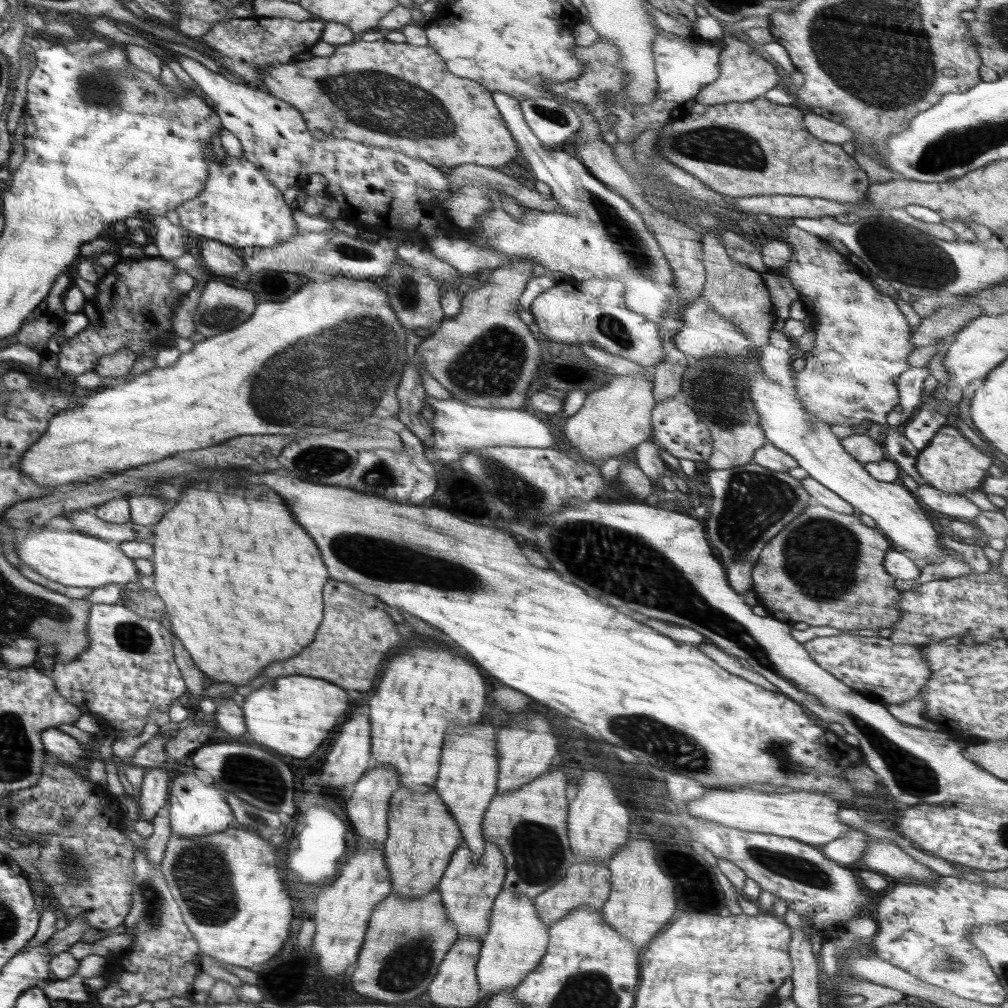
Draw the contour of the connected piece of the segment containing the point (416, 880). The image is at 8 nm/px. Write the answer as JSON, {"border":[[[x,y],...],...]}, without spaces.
{"border":[[[398,785],[398,788],[394,793],[389,805],[388,812],[388,840],[384,843],[384,862],[388,867],[390,876],[392,876],[392,884],[394,884],[391,891],[398,893],[402,900],[414,899],[416,897],[422,897],[426,893],[430,893],[430,890],[438,887],[448,863],[450,863],[450,857],[452,853],[458,849],[458,845],[462,843],[463,836],[460,832],[460,827],[456,823],[456,819],[452,817],[452,814],[447,810],[446,804],[442,801],[442,798],[438,796],[436,790],[430,790],[426,794],[422,793],[410,793],[410,790],[404,786]]]}

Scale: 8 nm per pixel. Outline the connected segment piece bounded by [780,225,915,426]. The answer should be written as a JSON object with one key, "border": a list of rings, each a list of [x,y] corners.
{"border":[[[790,225],[781,231],[780,240],[792,247],[792,257],[788,264],[788,280],[798,292],[800,300],[816,298],[814,310],[818,314],[816,326],[816,344],[805,352],[806,365],[799,372],[794,372],[796,395],[800,398],[804,410],[818,422],[832,424],[860,424],[864,420],[872,420],[886,424],[886,415],[899,404],[899,391],[896,386],[898,376],[910,368],[908,354],[912,352],[914,343],[910,340],[914,330],[906,321],[896,302],[888,296],[876,292],[864,276],[852,272],[844,256],[838,253],[830,242],[800,228]]]}

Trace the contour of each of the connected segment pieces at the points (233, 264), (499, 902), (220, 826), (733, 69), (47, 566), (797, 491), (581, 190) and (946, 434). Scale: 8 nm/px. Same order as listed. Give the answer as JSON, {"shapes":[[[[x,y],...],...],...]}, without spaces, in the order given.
{"shapes":[[[[214,239],[202,240],[197,253],[202,255],[205,267],[210,268],[216,275],[234,276],[244,266],[237,249]]],[[[502,888],[490,914],[488,932],[481,941],[476,976],[482,994],[496,994],[500,989],[515,989],[534,971],[540,959],[546,954],[549,943],[549,926],[538,917],[533,900],[516,891]]],[[[189,769],[185,774],[174,773],[170,781],[168,816],[171,833],[186,837],[197,837],[217,833],[234,825],[233,812],[222,792],[214,784],[205,784]]],[[[726,33],[722,42],[726,44],[719,54],[720,74],[714,82],[706,84],[696,96],[695,102],[700,104],[717,105],[724,103],[748,102],[762,97],[768,90],[776,87],[781,79],[776,67],[767,62],[756,51],[756,46],[745,37]]],[[[46,526],[36,531],[27,531],[18,534],[18,558],[42,576],[63,584],[64,586],[90,587],[97,590],[100,587],[108,584],[120,583],[124,586],[138,586],[138,569],[134,564],[134,559],[126,555],[119,546],[119,543],[114,541],[106,541],[87,536],[77,531],[72,530],[49,530]]],[[[754,462],[729,469],[712,469],[709,485],[709,514],[703,525],[711,547],[726,569],[728,584],[744,596],[746,591],[753,590],[752,569],[758,564],[765,544],[814,502],[810,493],[802,489],[800,479]]],[[[492,92],[490,94],[495,102],[496,108],[499,110],[502,120],[506,123],[508,130],[510,130],[510,134],[512,134],[512,138],[516,140],[516,144],[518,144],[519,154],[522,154],[524,158],[528,161],[528,166],[532,169],[532,173],[534,176],[534,180],[540,180],[540,182],[546,183],[550,186],[550,190],[552,191],[551,196],[558,201],[558,208],[556,210],[552,210],[550,212],[542,212],[539,211],[537,217],[525,217],[520,220],[514,220],[512,216],[510,216],[499,204],[496,199],[496,193],[493,193],[494,206],[490,209],[486,215],[479,216],[480,219],[480,228],[476,230],[478,233],[478,237],[484,240],[484,237],[488,237],[488,243],[490,243],[490,248],[493,248],[502,256],[512,258],[522,258],[529,260],[531,264],[540,265],[546,268],[550,268],[552,271],[560,272],[564,275],[564,277],[574,278],[577,280],[618,280],[625,285],[625,300],[626,305],[628,305],[628,309],[637,312],[638,314],[642,314],[646,319],[649,319],[651,322],[654,322],[659,326],[661,324],[661,316],[666,313],[666,309],[668,309],[668,305],[670,305],[671,296],[673,296],[673,275],[670,269],[670,266],[667,264],[667,260],[662,253],[662,248],[660,248],[657,240],[654,238],[653,233],[651,233],[645,222],[642,220],[642,216],[640,211],[636,210],[624,197],[620,196],[618,193],[612,191],[609,187],[607,187],[603,182],[600,182],[598,178],[596,178],[587,168],[584,166],[584,163],[575,157],[568,155],[564,150],[560,147],[556,149],[549,149],[543,143],[538,140],[538,137],[531,131],[531,128],[527,125],[525,118],[523,117],[522,108],[520,106],[520,101],[516,100],[516,98],[512,98],[510,94],[504,94],[502,92]]],[[[945,424],[938,429],[929,445],[919,451],[916,470],[928,482],[928,485],[943,493],[962,495],[966,490],[980,490],[988,477],[986,470],[990,468],[992,460],[986,454],[982,454],[978,448],[956,428]]]]}

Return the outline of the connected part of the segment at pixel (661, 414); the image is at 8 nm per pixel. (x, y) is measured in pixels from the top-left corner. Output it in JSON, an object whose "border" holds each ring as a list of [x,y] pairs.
{"border":[[[670,398],[657,402],[651,414],[652,439],[676,458],[686,458],[694,462],[706,462],[712,454],[712,436],[708,427],[698,420],[698,416],[690,406]]]}

